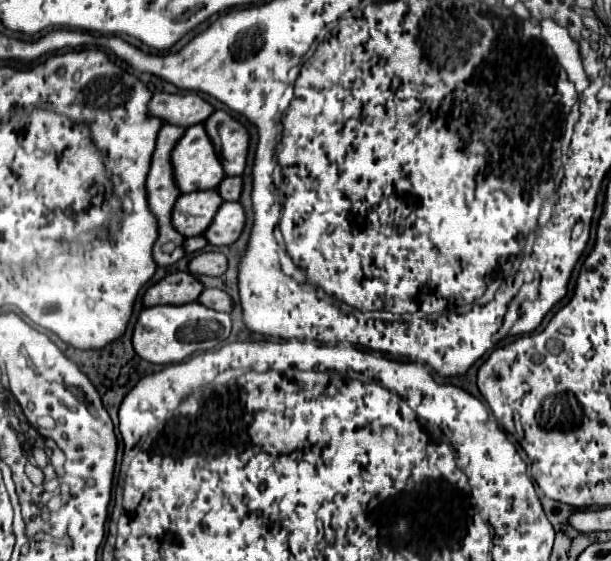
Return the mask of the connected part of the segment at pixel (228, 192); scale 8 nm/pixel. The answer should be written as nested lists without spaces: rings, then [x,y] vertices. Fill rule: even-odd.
[[[227,176],[221,184],[219,184],[219,194],[223,194],[223,200],[229,200],[229,202],[235,202],[241,198],[241,192],[243,192],[243,178],[241,176]]]

